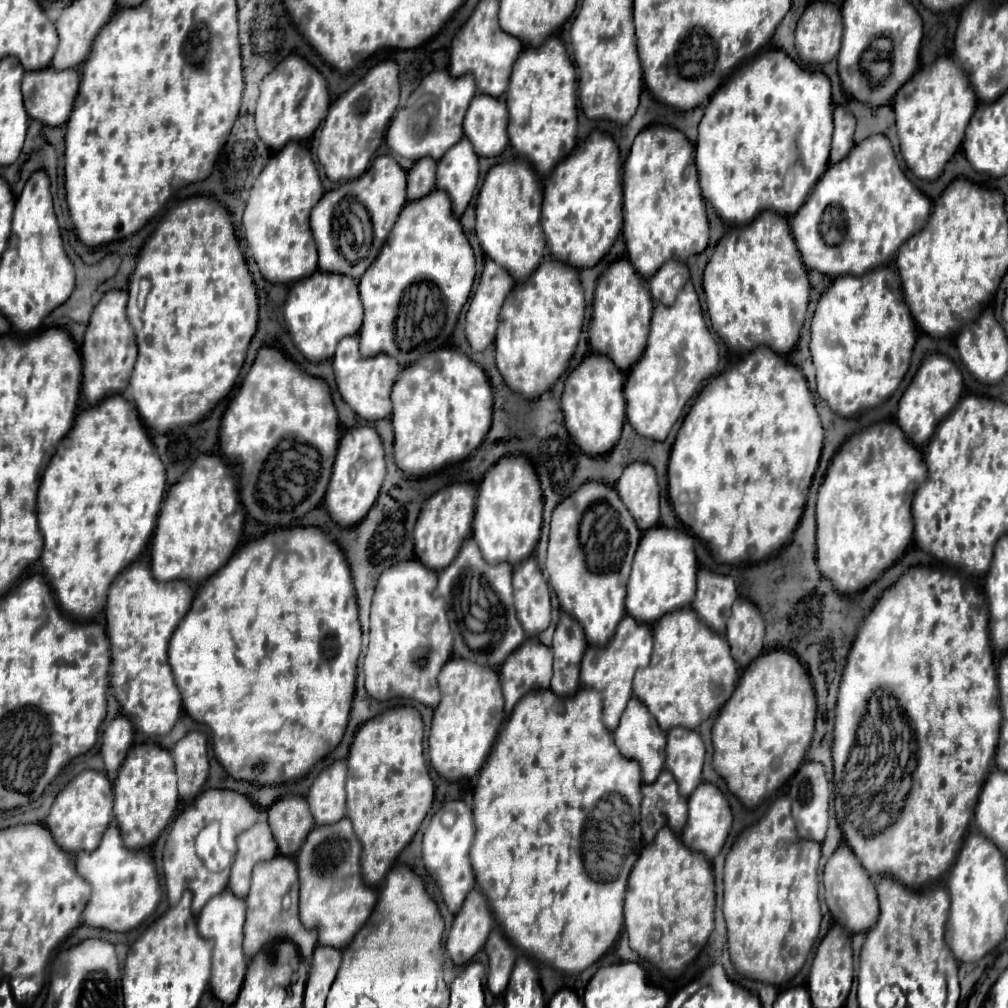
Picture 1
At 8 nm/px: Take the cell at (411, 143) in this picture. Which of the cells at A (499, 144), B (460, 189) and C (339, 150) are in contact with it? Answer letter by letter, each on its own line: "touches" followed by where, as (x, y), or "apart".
A: touches (465, 114)
B: touches (449, 148)
C: touches (390, 121)

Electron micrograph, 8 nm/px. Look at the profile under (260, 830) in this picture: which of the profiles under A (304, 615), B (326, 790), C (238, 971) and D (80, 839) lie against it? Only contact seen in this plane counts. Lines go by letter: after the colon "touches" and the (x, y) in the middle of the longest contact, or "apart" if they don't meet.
A: apart
B: apart
C: touches (235, 893)
D: apart

